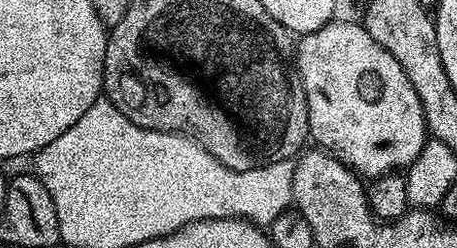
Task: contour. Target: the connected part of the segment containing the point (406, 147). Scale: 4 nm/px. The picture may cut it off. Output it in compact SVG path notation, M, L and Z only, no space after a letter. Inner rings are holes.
M333 19L296 45L310 137L317 148L343 161L363 179L405 170L428 140L424 111L404 67L368 35L357 20Z

